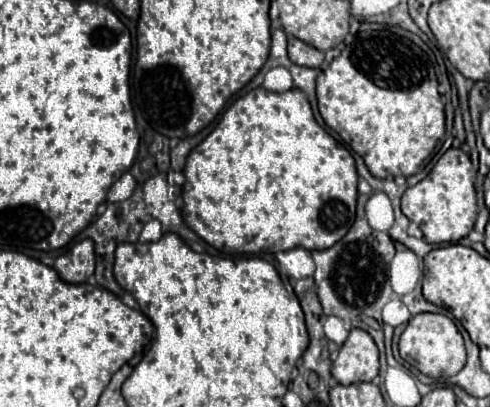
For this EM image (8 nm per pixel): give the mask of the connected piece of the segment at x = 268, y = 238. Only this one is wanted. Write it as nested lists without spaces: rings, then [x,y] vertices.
[[[257,87],[249,93],[245,93],[243,97],[235,99],[231,103],[231,107],[223,113],[219,125],[215,127],[215,131],[201,143],[197,145],[197,149],[193,149],[187,157],[185,163],[185,185],[183,185],[183,201],[185,207],[181,211],[185,223],[203,239],[207,241],[211,247],[219,249],[221,253],[227,255],[253,255],[253,253],[277,253],[277,251],[289,251],[293,247],[305,247],[307,251],[313,249],[329,249],[333,247],[333,243],[337,243],[341,237],[345,237],[345,233],[349,231],[349,227],[355,221],[355,207],[357,207],[357,169],[355,169],[355,159],[353,155],[345,149],[345,145],[341,145],[337,139],[333,139],[313,117],[311,105],[307,101],[307,95],[299,89],[289,89],[285,93],[273,93],[267,91],[263,87]]]

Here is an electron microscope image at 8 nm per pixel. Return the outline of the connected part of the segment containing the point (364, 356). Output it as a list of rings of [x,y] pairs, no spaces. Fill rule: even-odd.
[[[351,329],[337,359],[333,361],[331,375],[341,385],[373,381],[379,375],[379,351],[367,331]]]

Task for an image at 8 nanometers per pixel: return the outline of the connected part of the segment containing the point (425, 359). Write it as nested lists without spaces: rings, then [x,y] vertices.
[[[423,312],[409,319],[405,331],[401,333],[399,339],[399,355],[417,367],[423,375],[429,377],[449,377],[455,375],[463,369],[465,365],[465,345],[463,345],[463,335],[459,333],[457,325],[439,313]]]

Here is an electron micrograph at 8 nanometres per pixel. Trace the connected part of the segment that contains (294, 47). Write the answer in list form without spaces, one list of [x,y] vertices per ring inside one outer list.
[[[289,37],[289,59],[297,65],[303,65],[303,67],[321,67],[325,53],[303,43],[301,39]]]

